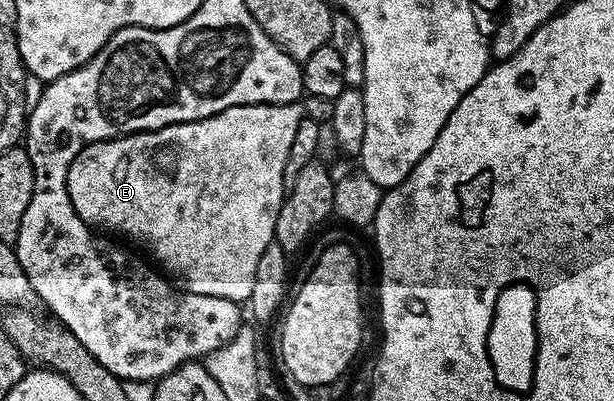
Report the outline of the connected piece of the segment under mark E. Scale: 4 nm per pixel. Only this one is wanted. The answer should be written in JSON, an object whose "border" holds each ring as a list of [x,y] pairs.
{"border":[[[300,103],[294,105],[235,105],[226,107],[226,111],[218,111],[218,115],[210,115],[201,121],[167,125],[161,129],[149,129],[146,133],[127,133],[125,137],[116,137],[113,141],[99,141],[93,145],[87,145],[68,168],[70,203],[74,203],[74,211],[78,211],[78,215],[89,227],[107,231],[109,234],[121,233],[122,236],[137,241],[142,248],[148,249],[149,255],[153,257],[151,260],[161,270],[169,269],[169,271],[164,271],[171,274],[173,278],[181,277],[185,281],[183,284],[187,292],[214,295],[237,303],[247,302],[250,291],[254,287],[254,271],[258,271],[258,259],[262,259],[262,251],[266,251],[266,247],[273,244],[276,236],[278,211],[286,196],[283,191],[283,171],[295,132],[304,117],[304,109]]]}

